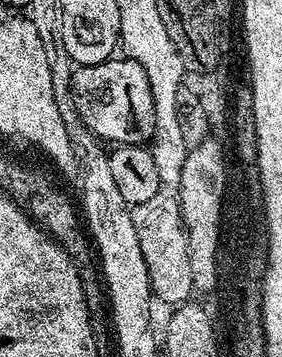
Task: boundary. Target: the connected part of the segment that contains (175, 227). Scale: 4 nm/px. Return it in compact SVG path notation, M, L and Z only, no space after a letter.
M160 191L148 203L140 203L130 210L132 223L136 227L136 239L140 239L140 251L148 267L150 292L169 307L177 307L191 300L190 292L195 292L192 267L190 266L190 244L186 238L186 228L182 222L182 206L177 196Z

